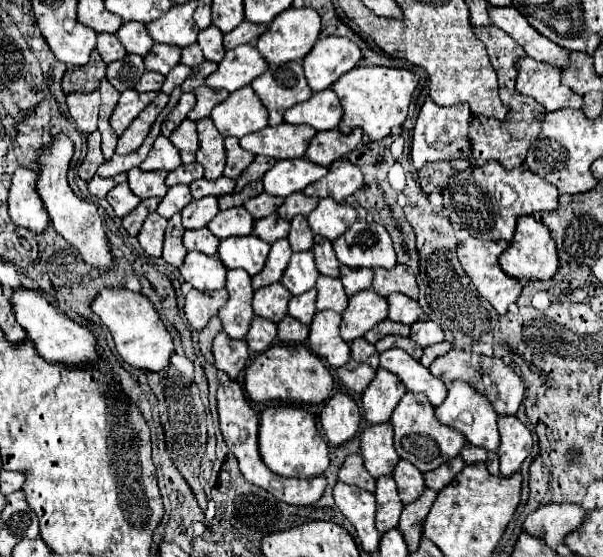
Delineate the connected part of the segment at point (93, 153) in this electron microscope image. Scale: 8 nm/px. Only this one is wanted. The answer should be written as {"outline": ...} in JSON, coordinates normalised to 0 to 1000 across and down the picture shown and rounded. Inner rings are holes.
{"outline":[[[156,235],[153,242],[146,242],[146,275],[129,303],[129,314],[139,321],[139,325],[149,325],[159,311],[159,303],[172,293],[172,278],[166,271],[166,239]]]}

